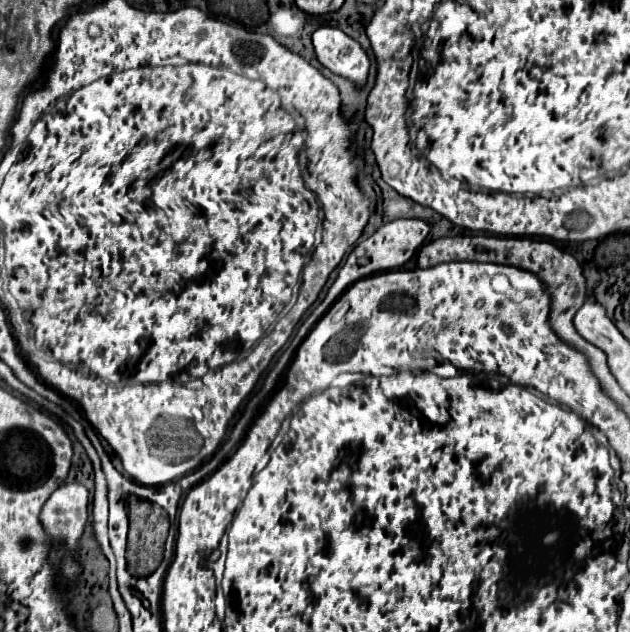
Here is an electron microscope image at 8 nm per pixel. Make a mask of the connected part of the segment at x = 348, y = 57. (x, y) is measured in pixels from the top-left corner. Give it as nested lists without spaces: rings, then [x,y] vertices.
[[[321,26],[313,32],[312,44],[318,61],[333,74],[347,78],[355,88],[367,84],[371,62],[359,42],[335,26]]]

